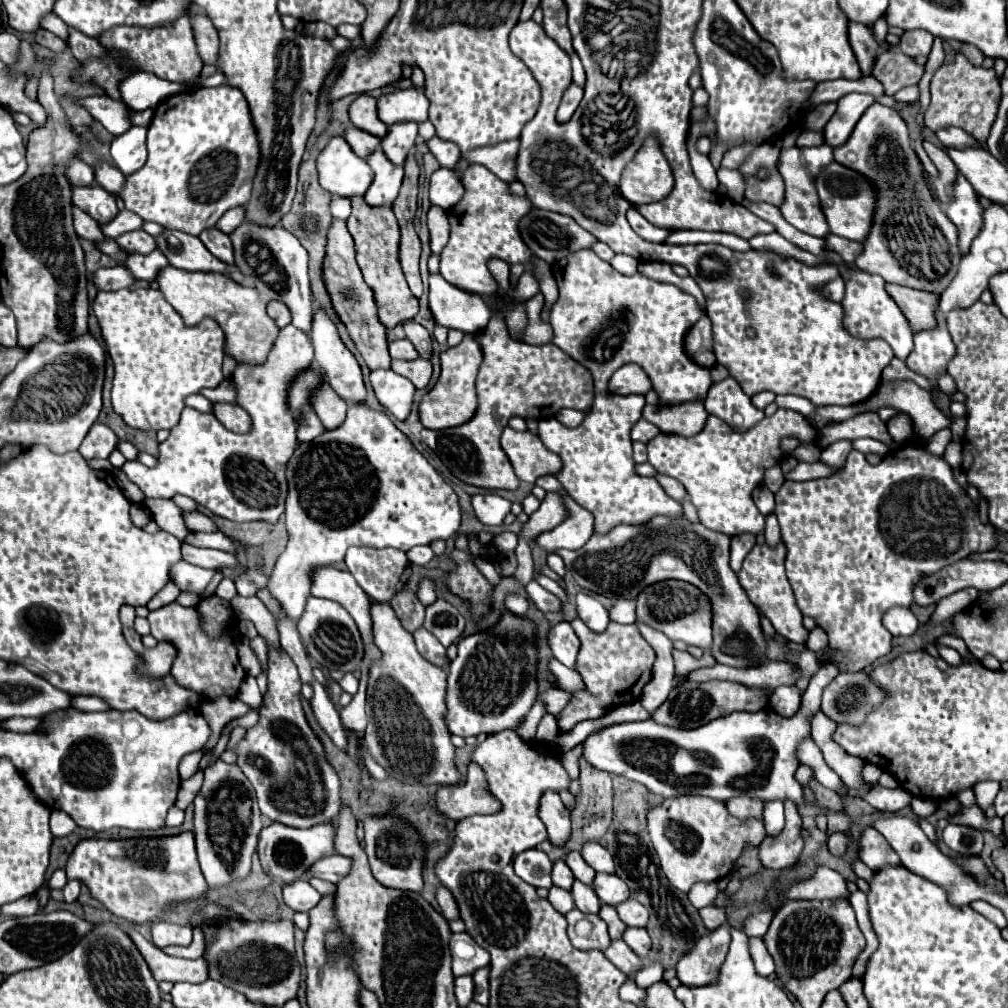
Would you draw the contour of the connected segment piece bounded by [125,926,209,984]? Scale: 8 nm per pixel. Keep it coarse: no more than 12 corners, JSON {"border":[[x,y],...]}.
{"border":[[125,928],[157,982],[203,982],[207,958],[173,958]]}

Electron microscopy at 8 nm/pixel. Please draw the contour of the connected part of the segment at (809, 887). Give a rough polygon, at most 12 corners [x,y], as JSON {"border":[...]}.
{"border":[[821,866],[785,892],[789,900],[849,898],[847,882]]}

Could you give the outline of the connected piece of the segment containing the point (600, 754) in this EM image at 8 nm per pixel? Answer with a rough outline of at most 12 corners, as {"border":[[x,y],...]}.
{"border":[[837,674],[799,712],[733,712],[693,730],[613,724],[591,766],[663,800],[807,802],[797,748]]}

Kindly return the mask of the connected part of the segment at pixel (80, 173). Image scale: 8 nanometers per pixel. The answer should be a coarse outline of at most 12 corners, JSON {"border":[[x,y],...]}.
{"border":[[71,160],[65,170],[77,186],[93,186],[95,172],[81,160]]}

